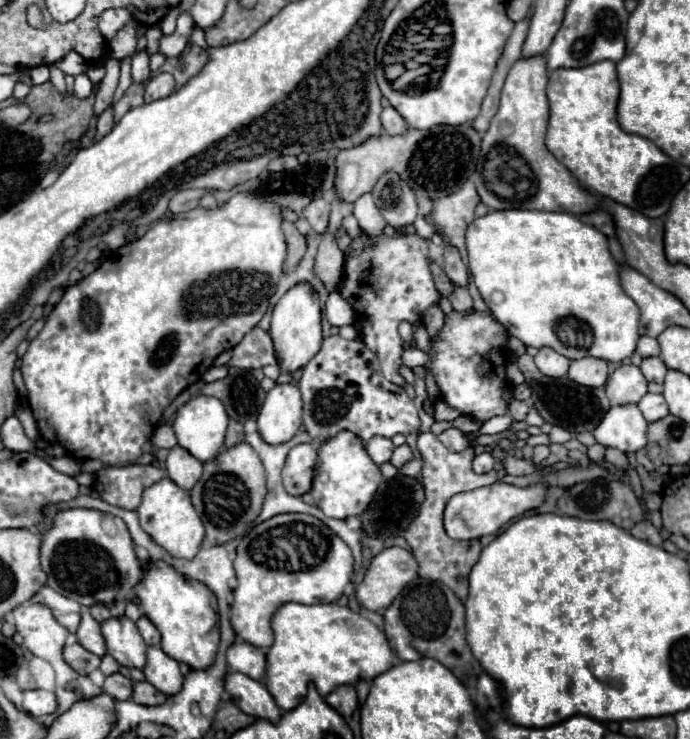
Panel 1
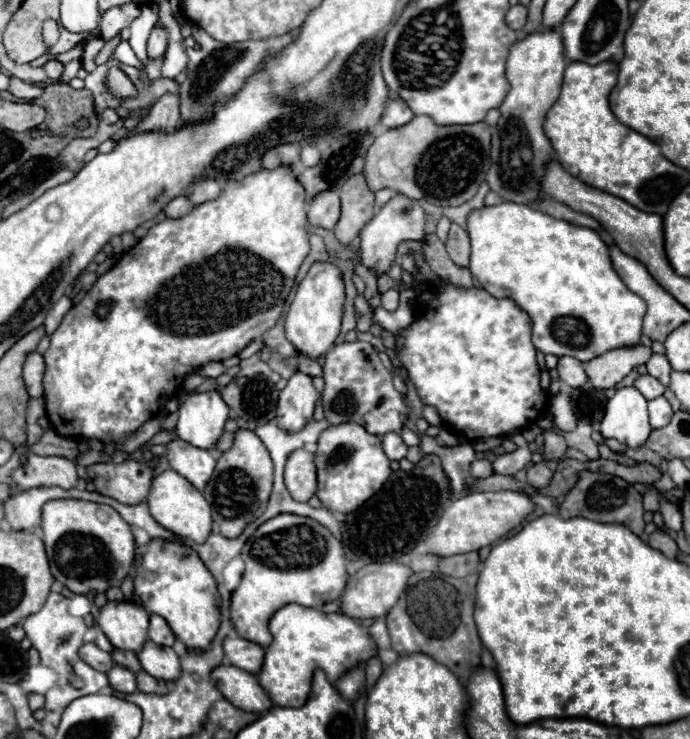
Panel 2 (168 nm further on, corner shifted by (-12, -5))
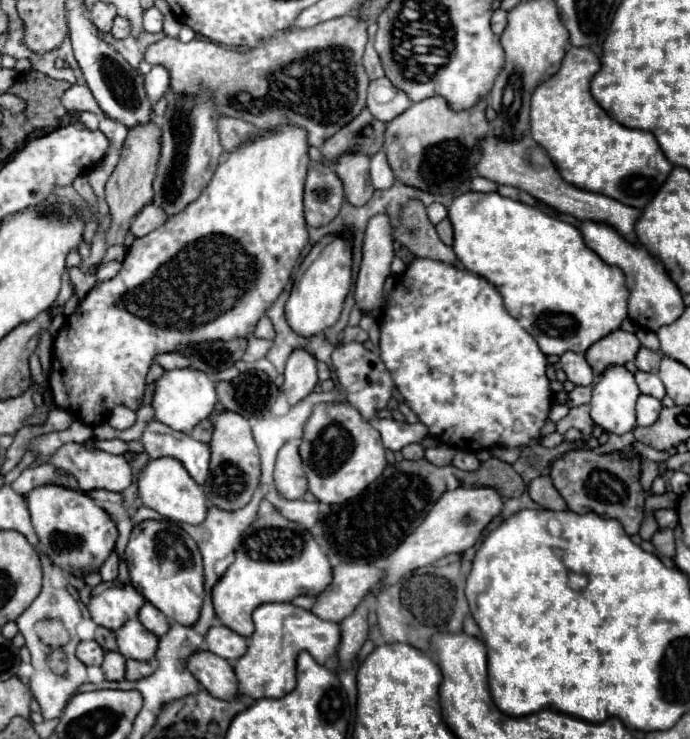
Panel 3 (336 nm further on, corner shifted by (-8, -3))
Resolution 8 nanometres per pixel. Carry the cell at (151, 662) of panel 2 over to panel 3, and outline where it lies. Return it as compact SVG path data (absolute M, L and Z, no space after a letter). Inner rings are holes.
M128 619L120 629L116 629L116 643L118 651L126 659L138 659L138 661L150 661L156 655L156 641L158 637L144 629L138 619Z

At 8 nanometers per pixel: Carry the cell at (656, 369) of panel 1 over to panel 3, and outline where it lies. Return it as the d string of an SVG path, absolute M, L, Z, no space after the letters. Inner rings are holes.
M640 347L638 353L636 353L636 359L634 359L636 367L640 371L648 371L648 373L656 373L658 367L660 367L660 353L656 351L650 351L646 347Z

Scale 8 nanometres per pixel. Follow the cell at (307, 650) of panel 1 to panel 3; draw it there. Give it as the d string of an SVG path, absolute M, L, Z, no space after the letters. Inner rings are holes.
M264 603L254 609L254 633L248 637L248 651L234 661L234 673L240 693L256 697L284 697L292 685L296 685L296 653L308 649L316 661L326 663L338 649L340 625L332 621L320 621L312 611L294 607L290 603Z

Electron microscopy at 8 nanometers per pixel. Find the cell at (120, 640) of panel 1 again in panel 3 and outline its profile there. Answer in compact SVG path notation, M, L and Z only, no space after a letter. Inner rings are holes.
M102 583L92 589L88 611L94 623L116 631L120 625L124 625L124 621L128 621L128 617L136 617L144 601L146 599L130 583Z

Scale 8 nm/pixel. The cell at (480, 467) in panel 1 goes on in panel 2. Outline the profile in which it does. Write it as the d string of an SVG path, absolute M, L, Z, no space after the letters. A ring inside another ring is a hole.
M478 459L478 461L472 465L472 475L478 477L478 479L486 479L486 477L494 475L492 463L490 463L488 459Z

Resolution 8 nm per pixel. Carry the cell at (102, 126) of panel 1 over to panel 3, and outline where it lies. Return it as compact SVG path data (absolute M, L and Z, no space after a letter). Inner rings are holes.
M72 85L64 95L62 95L62 105L68 111L92 111L96 115L100 115L100 107L94 99L94 95L90 93L90 89L86 85Z

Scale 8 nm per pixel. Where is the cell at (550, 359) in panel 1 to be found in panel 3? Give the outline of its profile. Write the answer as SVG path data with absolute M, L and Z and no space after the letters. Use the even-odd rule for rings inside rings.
M564 353L560 357L560 363L562 363L562 369L564 373L568 375L568 379L574 383L574 385L590 385L592 379L594 379L594 371L592 367L588 365L586 357L580 355L580 353Z

